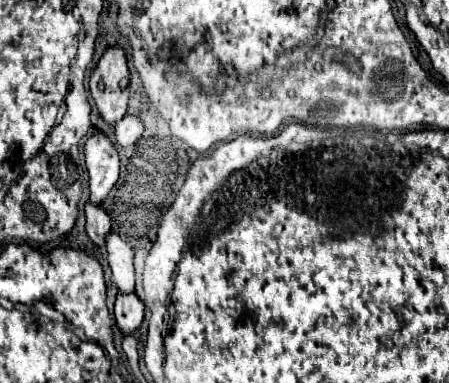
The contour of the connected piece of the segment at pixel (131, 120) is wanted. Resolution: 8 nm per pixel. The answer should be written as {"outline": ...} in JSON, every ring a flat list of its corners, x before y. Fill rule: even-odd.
{"outline":[[126,114,120,122,116,122,116,142,120,146,132,146,144,132,144,124,138,116]]}

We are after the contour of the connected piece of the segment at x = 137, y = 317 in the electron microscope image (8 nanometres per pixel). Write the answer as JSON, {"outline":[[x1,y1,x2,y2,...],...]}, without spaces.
{"outline":[[118,292,114,316,116,316,116,322,118,322,120,330,122,330,122,334,134,332,140,326,142,318,144,318,144,304,134,292,132,294]]}

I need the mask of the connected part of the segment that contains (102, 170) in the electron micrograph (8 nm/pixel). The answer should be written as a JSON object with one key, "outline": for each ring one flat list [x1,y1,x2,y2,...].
{"outline":[[102,132,92,134,84,144,86,166,90,174,90,202,100,206,118,180,118,150]]}

